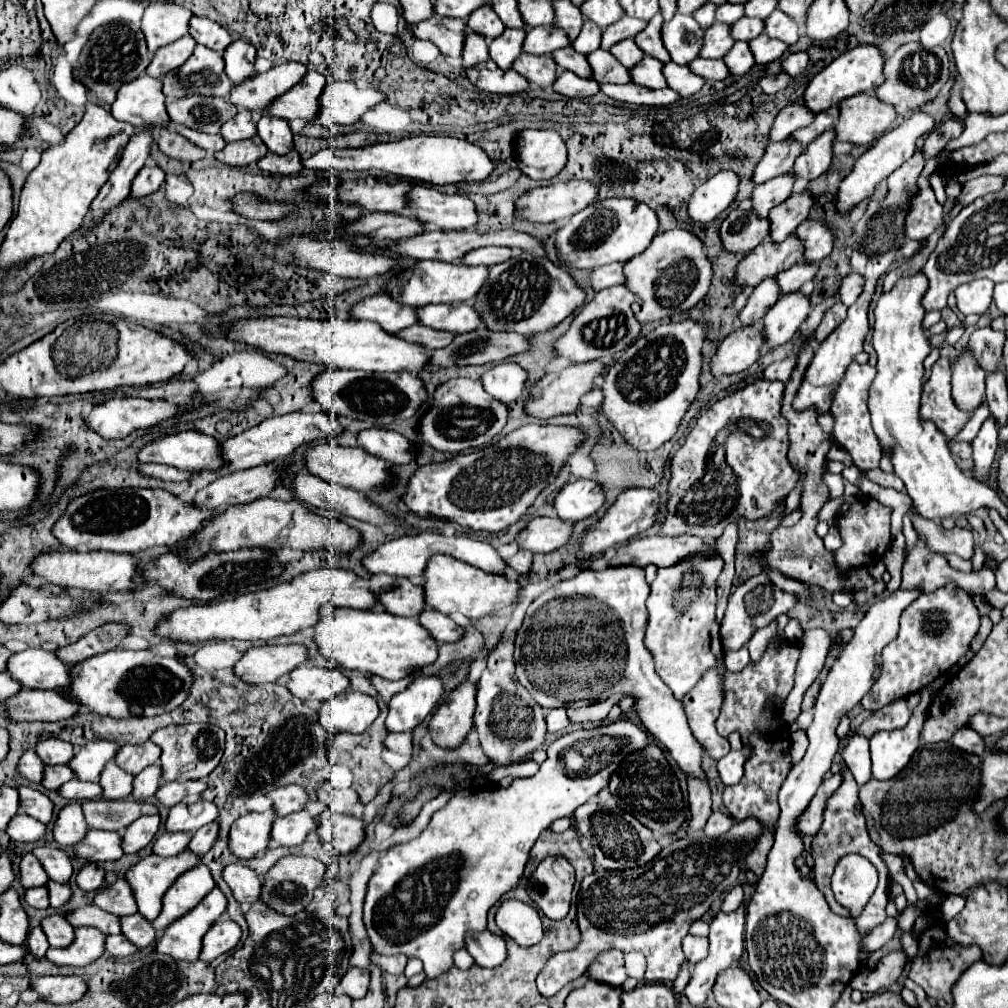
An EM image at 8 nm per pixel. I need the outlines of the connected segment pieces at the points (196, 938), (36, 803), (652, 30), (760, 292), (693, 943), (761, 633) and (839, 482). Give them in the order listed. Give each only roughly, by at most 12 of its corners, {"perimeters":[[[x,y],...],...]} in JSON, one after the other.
{"perimeters":[[[214,887],[158,939],[156,951],[196,961],[210,925],[226,911]],[[18,787],[20,807],[42,823],[52,821],[54,803],[34,787]],[[662,15],[634,37],[646,55],[666,63],[670,55],[660,35]],[[776,277],[754,289],[740,313],[742,325],[762,321],[782,297]],[[686,935],[686,959],[694,965],[708,955],[708,937]],[[776,620],[758,629],[748,643],[750,659],[756,661],[772,635],[778,633]],[[826,473],[830,497],[836,499],[844,493],[844,477]]]}

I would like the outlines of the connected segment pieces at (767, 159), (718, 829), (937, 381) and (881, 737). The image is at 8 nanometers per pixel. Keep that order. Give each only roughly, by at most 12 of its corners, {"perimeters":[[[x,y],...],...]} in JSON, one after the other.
{"perimeters":[[[798,141],[766,147],[752,181],[764,183],[792,171],[804,151]],[[712,813],[704,827],[708,837],[722,837],[734,825],[724,813]],[[940,357],[922,389],[920,417],[952,441],[968,421],[952,401],[952,370]],[[929,689],[908,725],[870,737],[872,777],[892,779],[920,745]]]}

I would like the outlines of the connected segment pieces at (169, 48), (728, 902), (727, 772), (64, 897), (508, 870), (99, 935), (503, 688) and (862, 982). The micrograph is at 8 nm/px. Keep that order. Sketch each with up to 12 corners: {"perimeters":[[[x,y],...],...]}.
{"perimeters":[[[190,35],[158,49],[146,75],[162,79],[184,65],[196,41]],[[741,885],[729,889],[721,910],[734,911],[744,898]],[[730,751],[718,761],[718,775],[726,787],[742,779],[748,751]],[[48,881],[50,907],[58,909],[72,897],[72,889]],[[562,735],[534,777],[458,789],[382,855],[374,949],[452,969],[554,819],[646,745]],[[78,927],[66,949],[48,949],[56,965],[88,965],[106,953],[106,933]],[[512,643],[488,655],[474,727],[496,767],[542,747],[542,707],[516,681]],[[892,951],[870,975],[858,973],[850,987],[878,993],[898,981],[908,957]]]}

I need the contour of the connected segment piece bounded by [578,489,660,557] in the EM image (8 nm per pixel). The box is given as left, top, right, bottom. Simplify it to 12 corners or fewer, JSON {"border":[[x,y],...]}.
{"border":[[626,489],[584,535],[578,557],[604,553],[656,523],[654,489]]}

